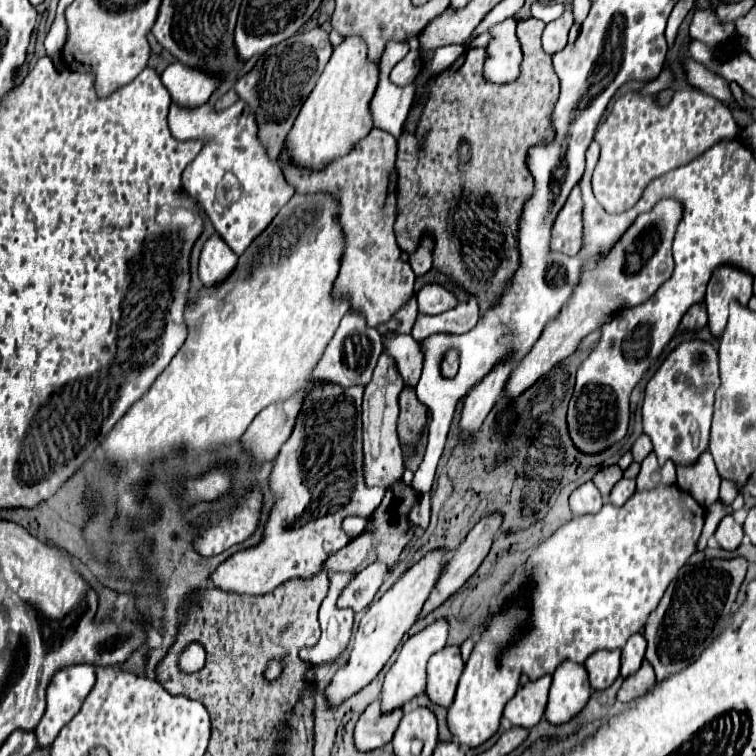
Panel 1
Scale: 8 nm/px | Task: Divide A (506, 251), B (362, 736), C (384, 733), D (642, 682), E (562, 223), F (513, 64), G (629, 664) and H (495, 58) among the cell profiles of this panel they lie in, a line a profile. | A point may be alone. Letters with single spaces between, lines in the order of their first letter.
A
B C
D
E
F H
G

